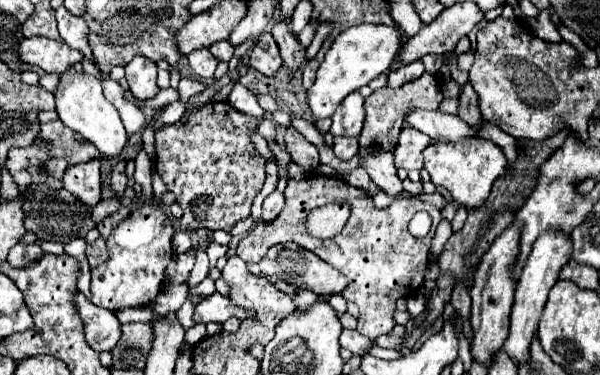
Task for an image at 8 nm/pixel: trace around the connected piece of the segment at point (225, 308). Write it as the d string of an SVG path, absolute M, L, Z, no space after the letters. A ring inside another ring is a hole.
M214 292L212 296L198 302L198 306L194 310L194 320L204 322L204 324L206 322L226 322L230 316L250 318L250 316L254 316L254 312L246 312L246 310L234 306L232 300L222 296L220 292Z

